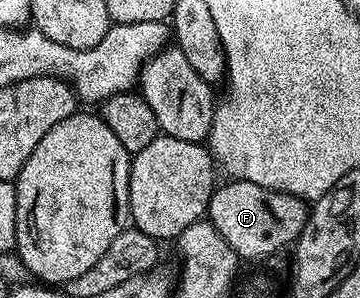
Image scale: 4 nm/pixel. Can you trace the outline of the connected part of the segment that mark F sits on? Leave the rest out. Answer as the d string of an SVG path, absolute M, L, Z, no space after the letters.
M225 180L222 186L220 183L214 189L207 211L208 222L223 236L223 240L227 240L227 244L231 244L241 260L265 258L285 245L296 243L305 227L306 217L307 206L302 199L240 180Z

